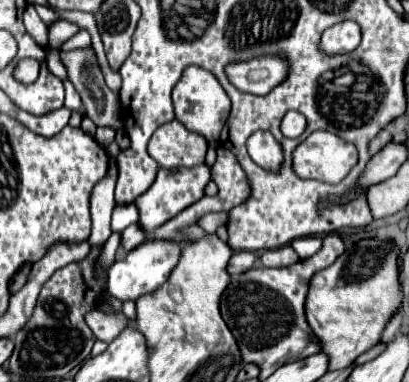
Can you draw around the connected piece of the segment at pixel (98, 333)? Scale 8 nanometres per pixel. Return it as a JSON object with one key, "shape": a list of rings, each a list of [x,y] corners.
{"shape":[[[95,309],[95,311],[91,311],[87,315],[87,325],[91,327],[91,331],[95,333],[95,337],[99,341],[111,343],[129,325],[129,319],[121,311],[117,311],[117,313],[103,313],[103,311]]]}

